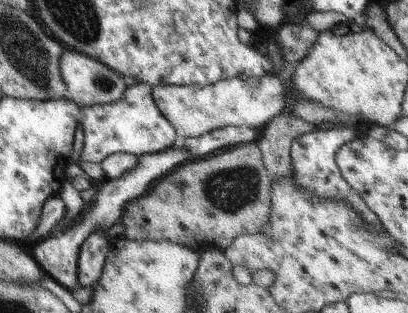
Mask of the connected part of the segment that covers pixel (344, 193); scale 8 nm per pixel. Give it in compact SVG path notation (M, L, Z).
M335 127L330 128L330 130L320 131L316 129L310 133L305 133L304 135L298 136L291 146L292 154L292 178L296 184L300 184L300 188L308 190L308 192L314 192L318 196L324 196L324 198L330 198L330 200L348 200L356 212L360 212L360 216L364 216L364 222L370 224L372 228L376 228L376 232L380 230L385 230L382 222L378 220L378 216L364 204L362 198L348 185L348 182L344 180L340 170L338 169L338 164L336 164L336 152L352 142L354 138L357 138L357 132L351 127Z

